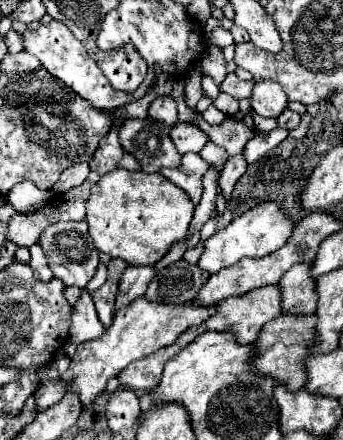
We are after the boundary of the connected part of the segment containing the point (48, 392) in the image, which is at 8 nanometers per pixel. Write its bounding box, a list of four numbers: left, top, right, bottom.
[34,379,66,411]

